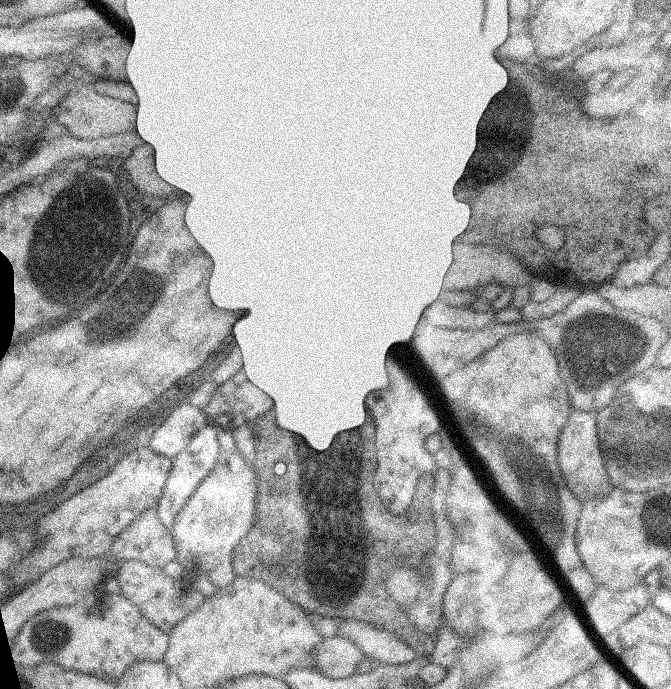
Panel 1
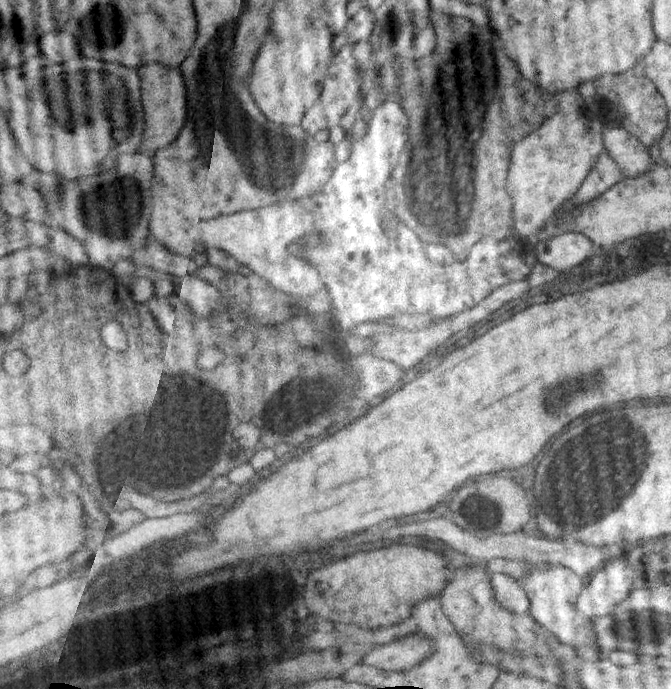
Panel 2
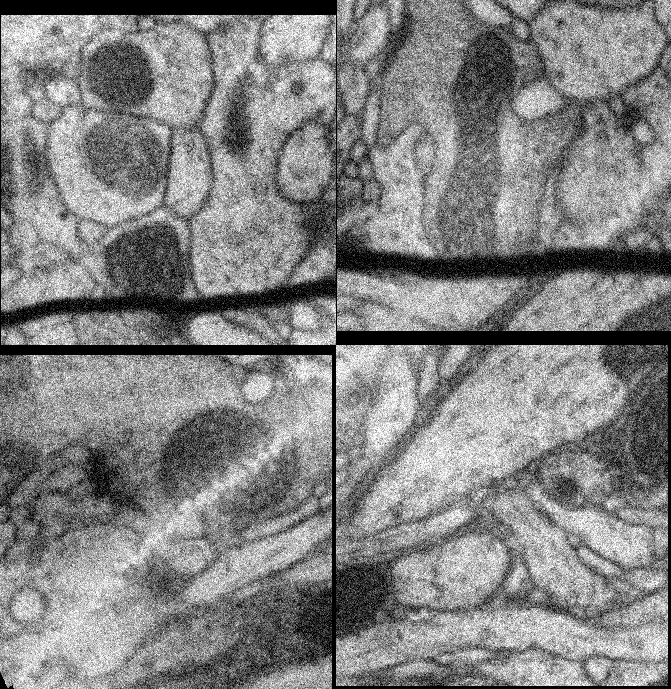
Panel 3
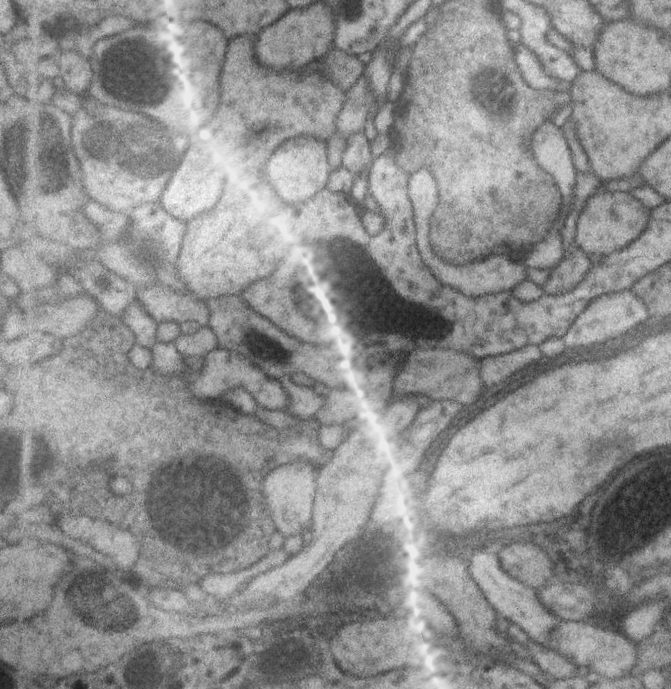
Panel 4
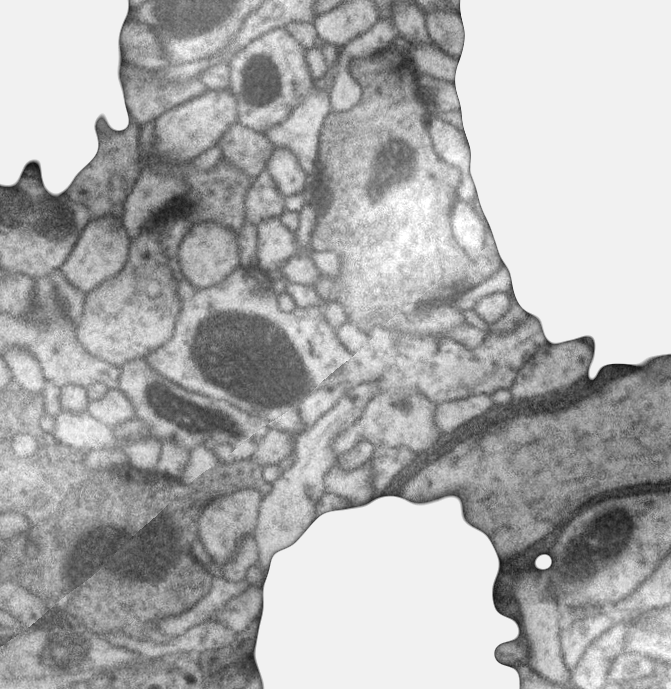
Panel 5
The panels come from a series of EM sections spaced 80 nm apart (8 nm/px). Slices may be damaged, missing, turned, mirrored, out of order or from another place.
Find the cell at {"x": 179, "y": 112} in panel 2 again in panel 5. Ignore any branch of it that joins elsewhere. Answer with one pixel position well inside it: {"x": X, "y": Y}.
{"x": 104, "y": 248}

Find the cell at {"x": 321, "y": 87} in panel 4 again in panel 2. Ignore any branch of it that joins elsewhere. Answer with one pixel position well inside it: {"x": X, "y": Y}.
{"x": 220, "y": 158}

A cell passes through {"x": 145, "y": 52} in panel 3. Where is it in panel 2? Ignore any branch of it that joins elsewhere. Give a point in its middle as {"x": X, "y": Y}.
{"x": 156, "y": 24}

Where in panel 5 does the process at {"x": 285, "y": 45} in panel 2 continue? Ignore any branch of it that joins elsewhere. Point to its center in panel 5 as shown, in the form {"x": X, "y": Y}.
{"x": 209, "y": 253}

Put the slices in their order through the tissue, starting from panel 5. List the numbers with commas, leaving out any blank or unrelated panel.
5, 4, 3, 1, 2

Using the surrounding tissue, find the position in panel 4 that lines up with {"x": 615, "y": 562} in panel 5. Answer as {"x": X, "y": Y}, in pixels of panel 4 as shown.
{"x": 665, "y": 515}

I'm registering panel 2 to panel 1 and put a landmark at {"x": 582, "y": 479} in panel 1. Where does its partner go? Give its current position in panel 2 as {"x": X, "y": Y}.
{"x": 165, "y": 96}

